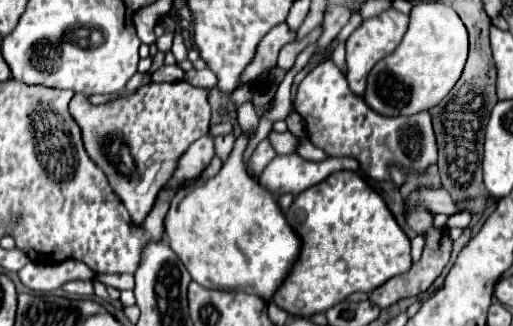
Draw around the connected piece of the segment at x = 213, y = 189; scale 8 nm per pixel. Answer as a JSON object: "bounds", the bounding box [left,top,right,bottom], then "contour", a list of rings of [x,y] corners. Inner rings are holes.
{"bounds":[164,133,300,299],"contour":[[[242,133],[220,173],[180,189],[164,219],[164,237],[186,265],[192,281],[208,289],[234,289],[272,299],[300,253],[300,237],[290,229],[276,199],[256,183],[242,161],[248,137]]]}

